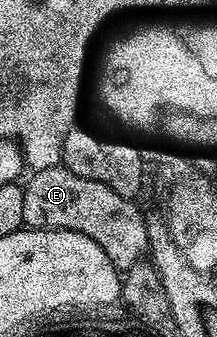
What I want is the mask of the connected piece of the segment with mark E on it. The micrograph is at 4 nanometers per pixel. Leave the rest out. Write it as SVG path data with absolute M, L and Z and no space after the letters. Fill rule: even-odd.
M64 166L40 169L24 183L24 224L40 231L75 231L92 237L100 249L108 255L108 261L125 273L143 262L148 251L146 242L147 216L142 215L133 199L120 197L116 189L100 185L100 181L88 181L80 173L72 173Z

